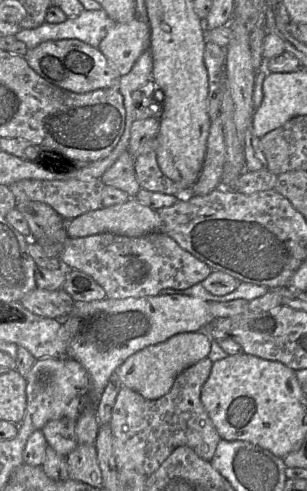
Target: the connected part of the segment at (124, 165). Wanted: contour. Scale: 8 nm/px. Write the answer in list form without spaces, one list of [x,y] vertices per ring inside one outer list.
[[[128,150],[119,156],[100,179],[105,186],[120,189],[126,192],[131,198],[134,198],[140,190],[134,170],[134,160]]]

